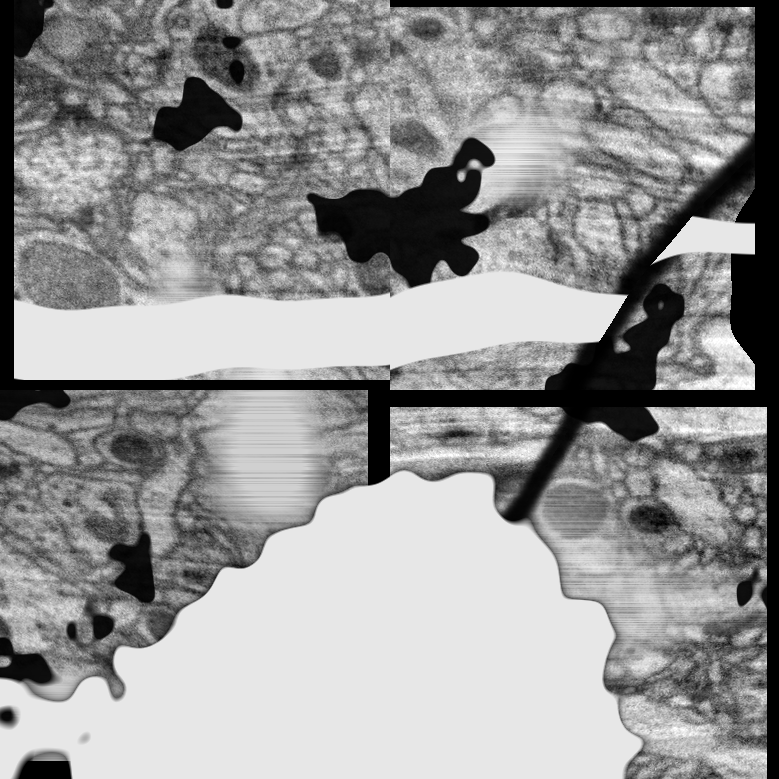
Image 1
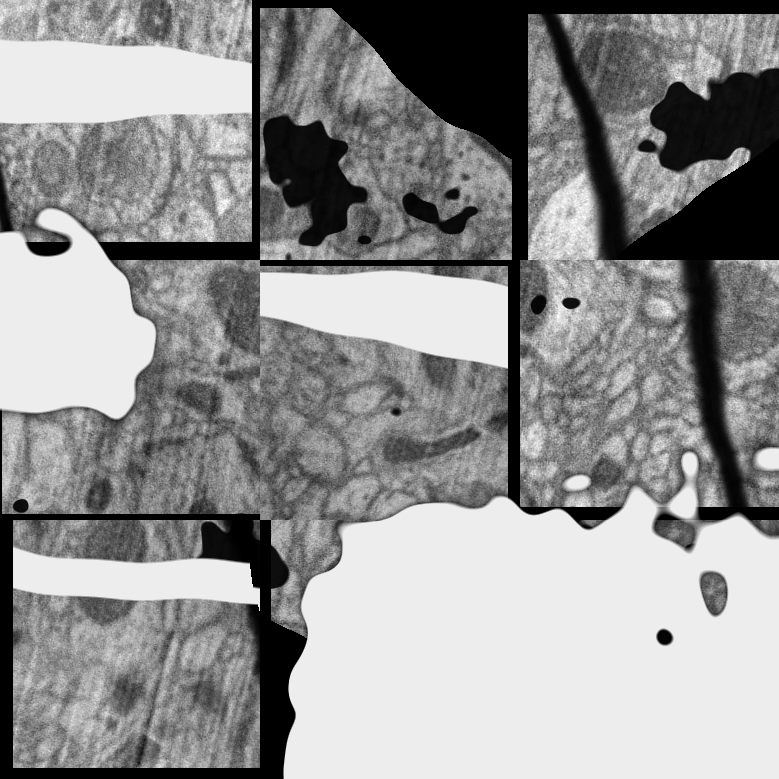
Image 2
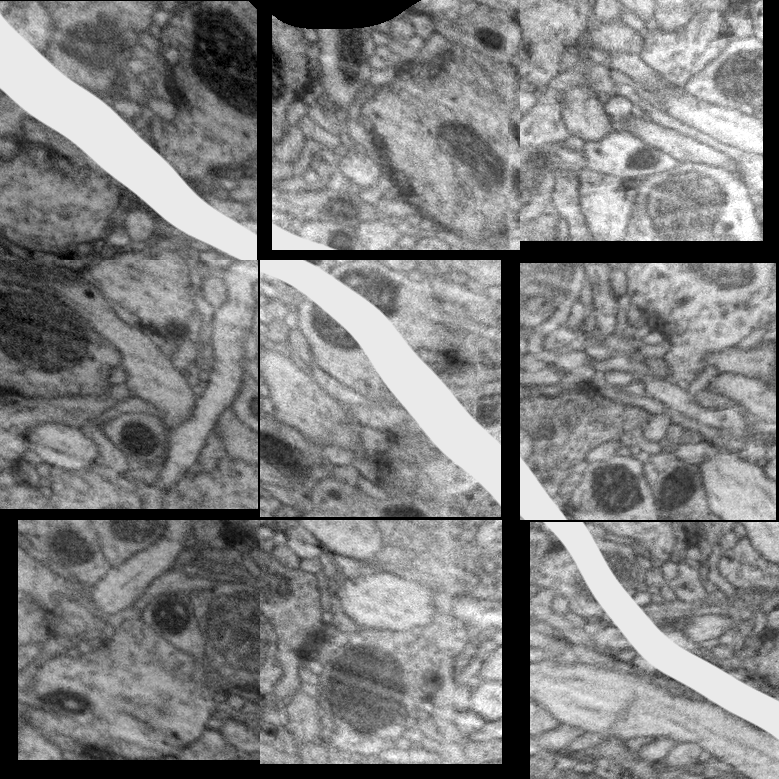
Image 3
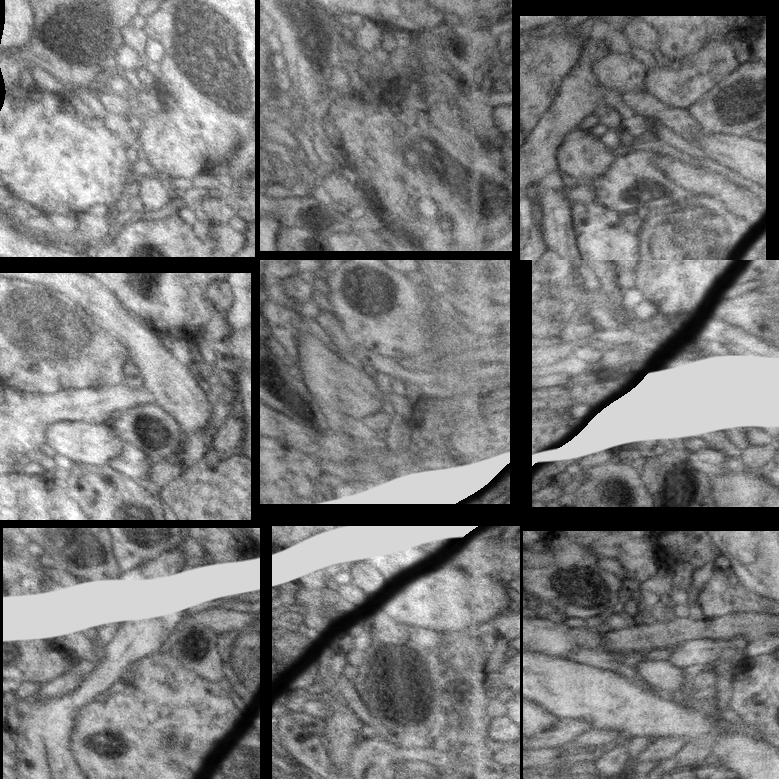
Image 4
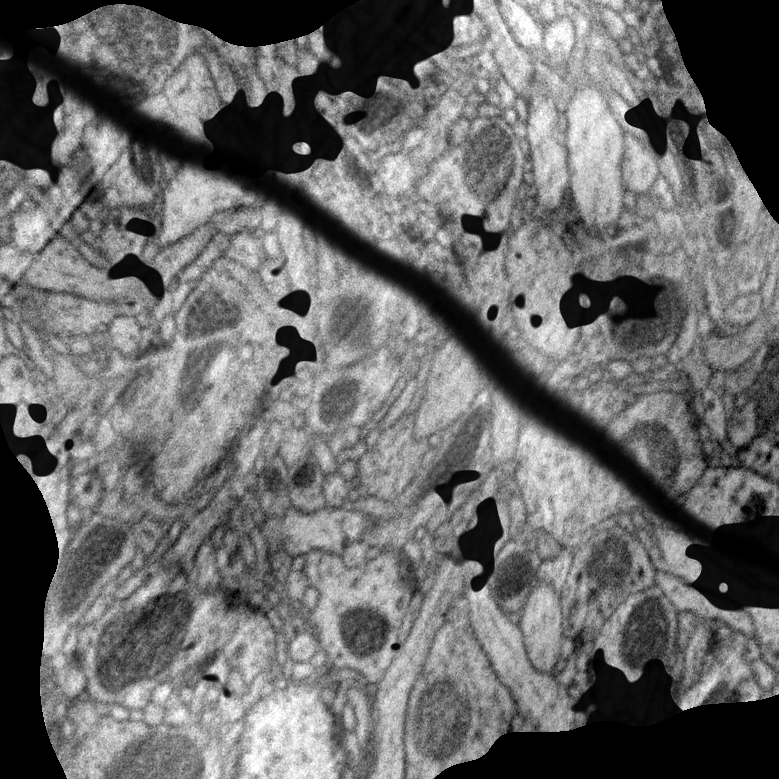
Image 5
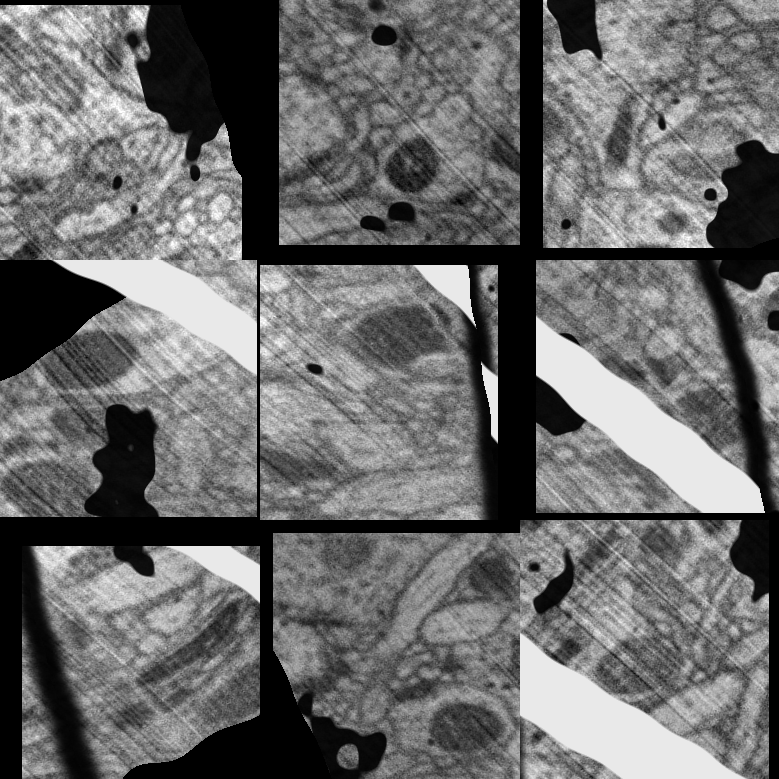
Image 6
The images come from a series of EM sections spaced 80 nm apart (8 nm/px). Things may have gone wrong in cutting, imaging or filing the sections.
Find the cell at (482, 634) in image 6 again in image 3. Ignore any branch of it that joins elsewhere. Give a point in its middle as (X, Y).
(68, 448)

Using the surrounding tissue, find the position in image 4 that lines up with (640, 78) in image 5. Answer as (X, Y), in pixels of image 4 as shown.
(616, 749)

